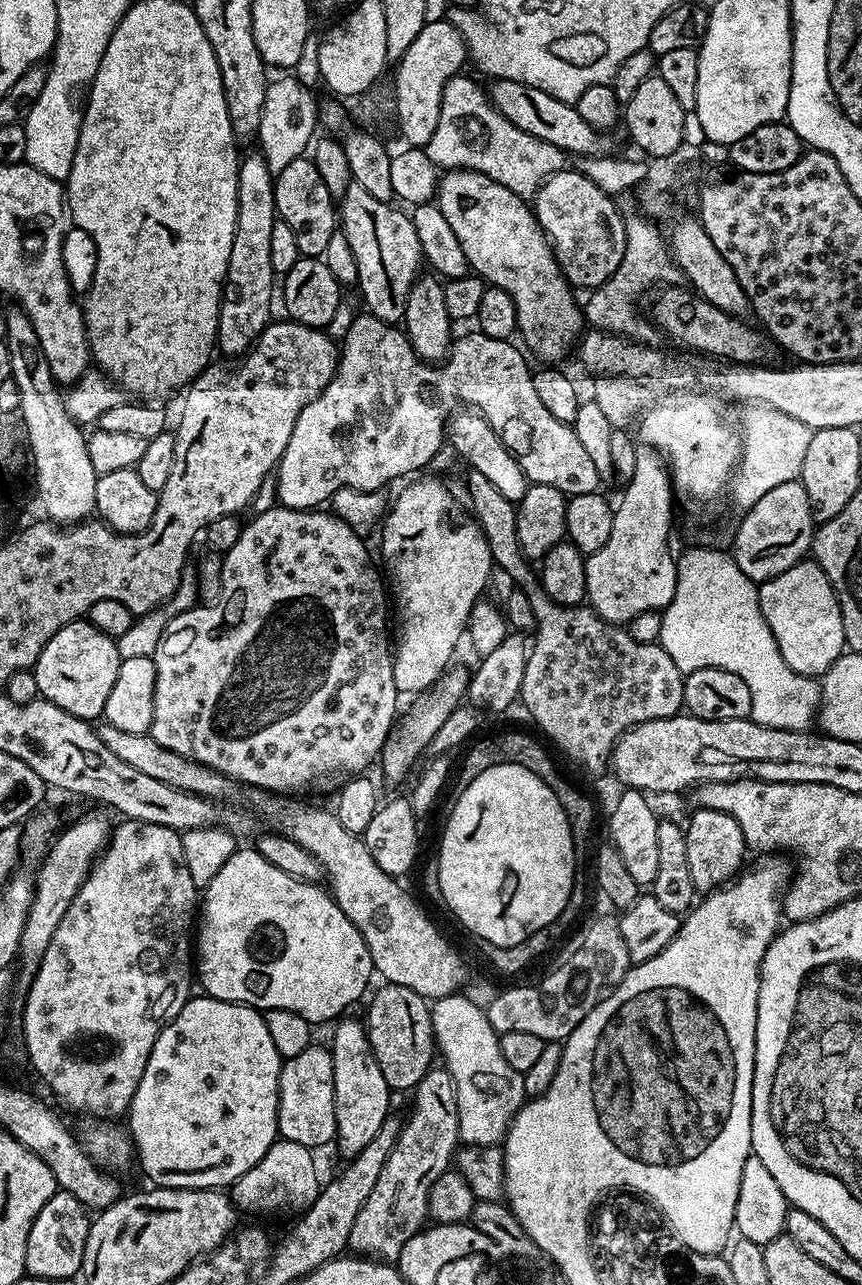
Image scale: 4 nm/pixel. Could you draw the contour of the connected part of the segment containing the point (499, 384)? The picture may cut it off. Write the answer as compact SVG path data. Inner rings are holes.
M353 315L350 330L342 338L336 376L305 406L294 422L294 434L290 434L290 442L286 442L286 450L274 469L276 492L280 495L279 507L306 512L313 506L327 505L330 498L341 490L376 494L383 489L380 488L383 484L399 476L416 474L411 472L426 467L435 458L440 443L445 443L446 421L457 407L456 400L461 400L464 403L461 405L479 412L488 421L531 483L554 486L565 497L590 494L601 487L598 470L594 470L594 462L590 462L582 442L578 442L578 434L574 434L572 425L558 422L558 418L542 406L538 393L534 391L533 369L528 368L524 361L525 353L519 347L516 349L512 340L495 340L473 330L469 336L461 340L459 337L451 345L443 363L437 366L417 356L407 335L399 327L382 322L374 315L363 315Z

